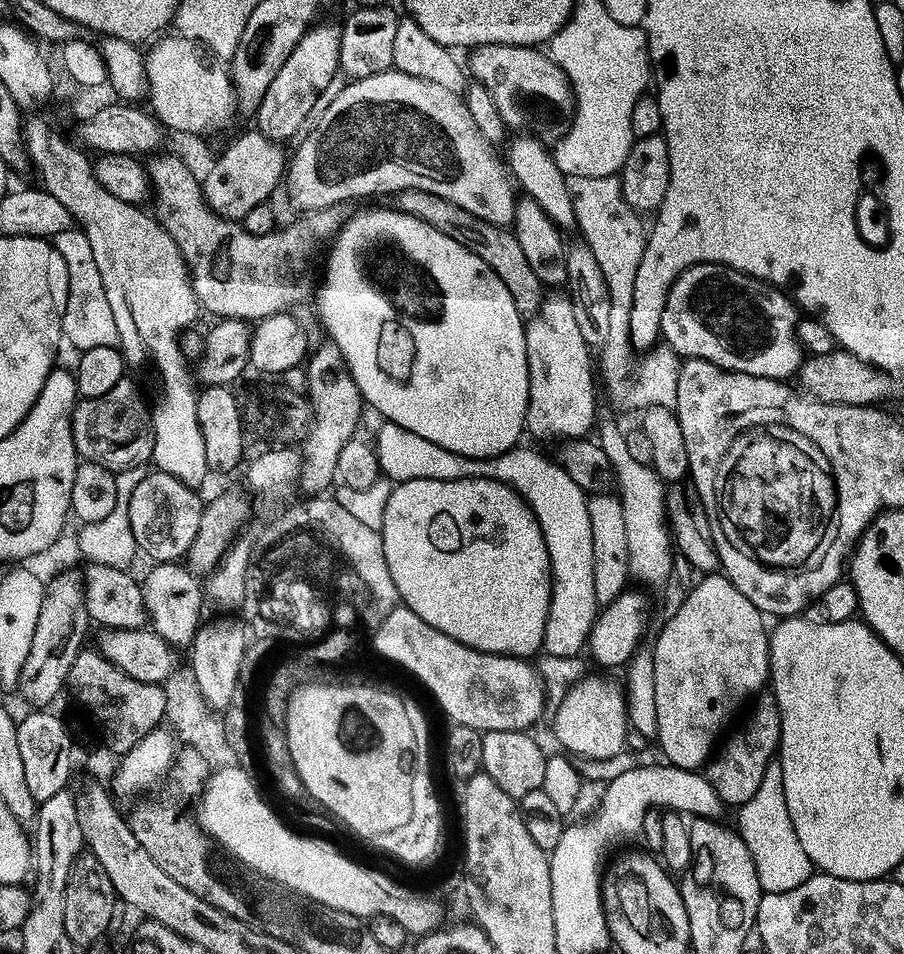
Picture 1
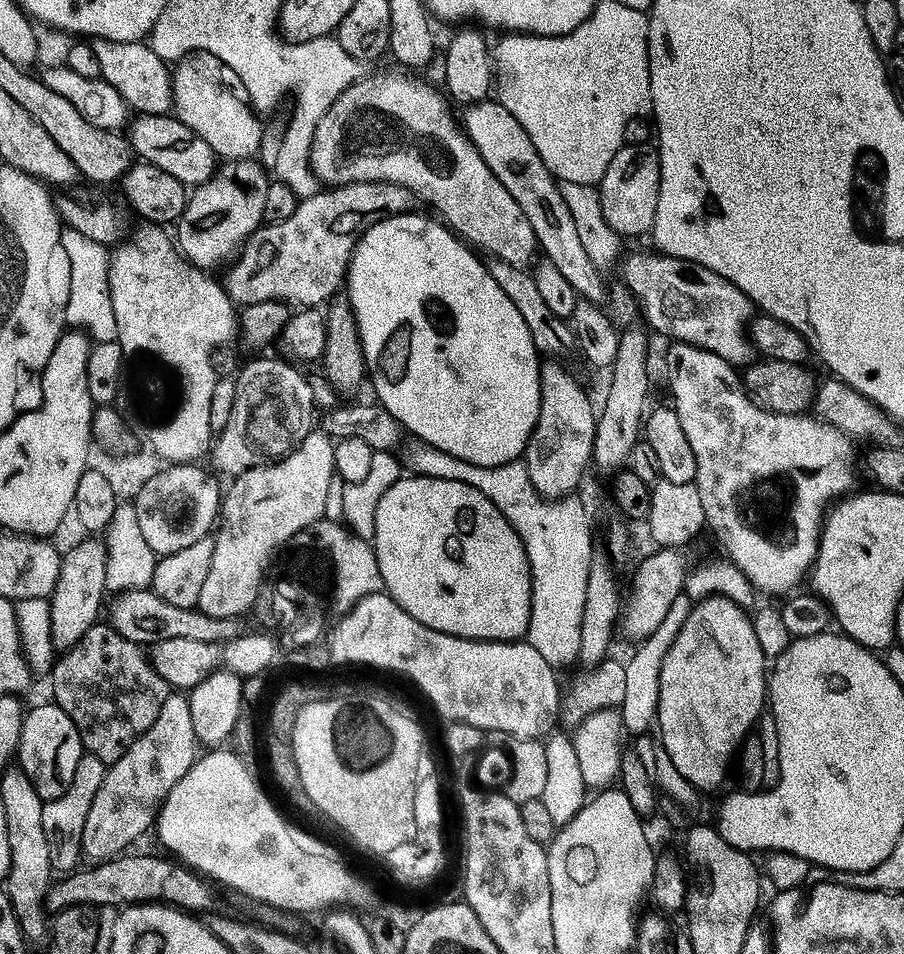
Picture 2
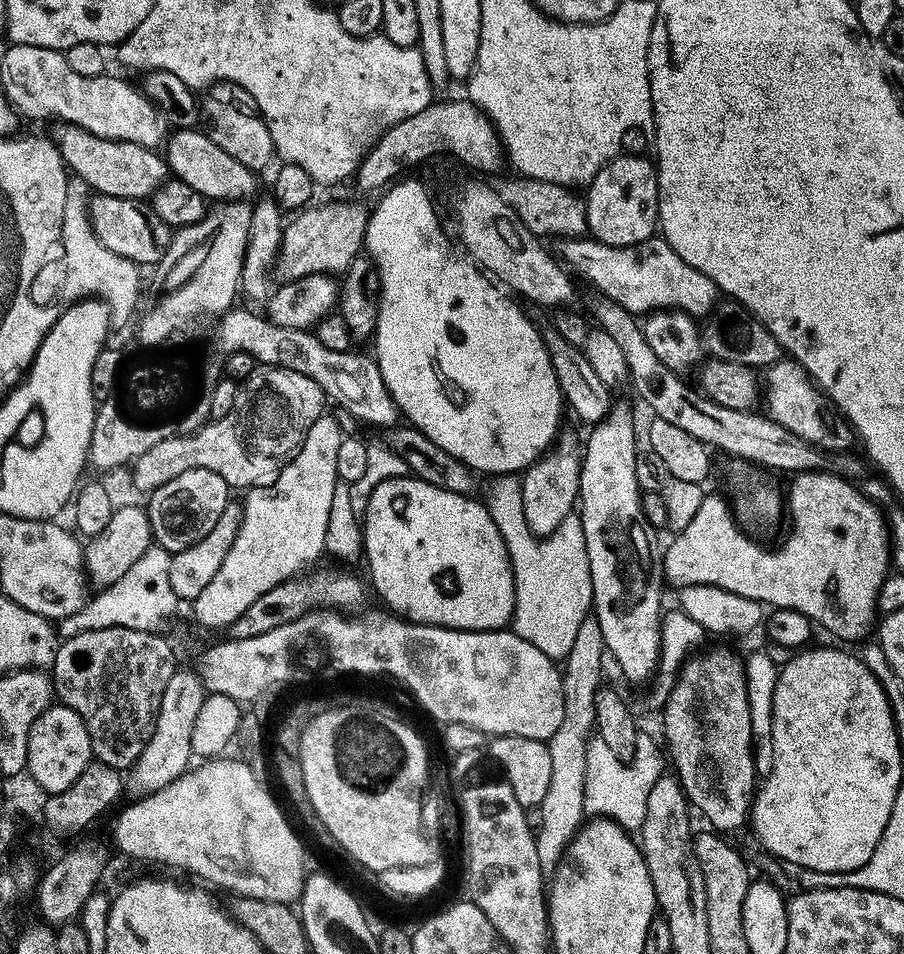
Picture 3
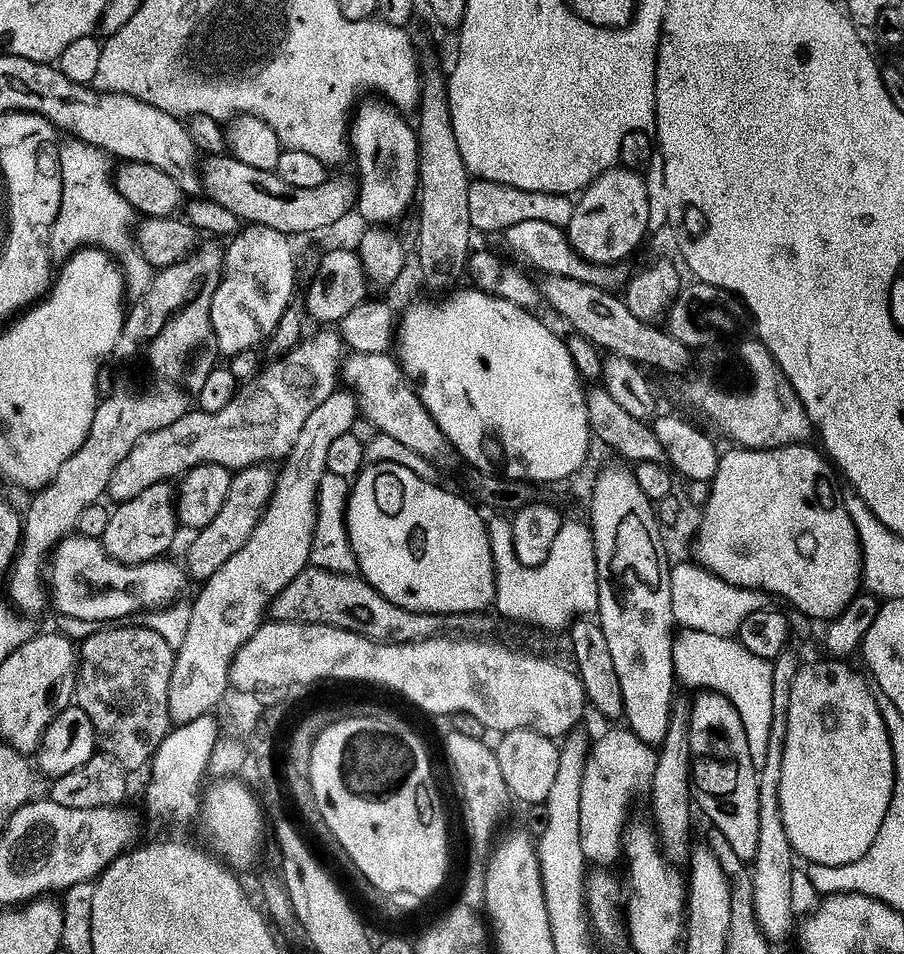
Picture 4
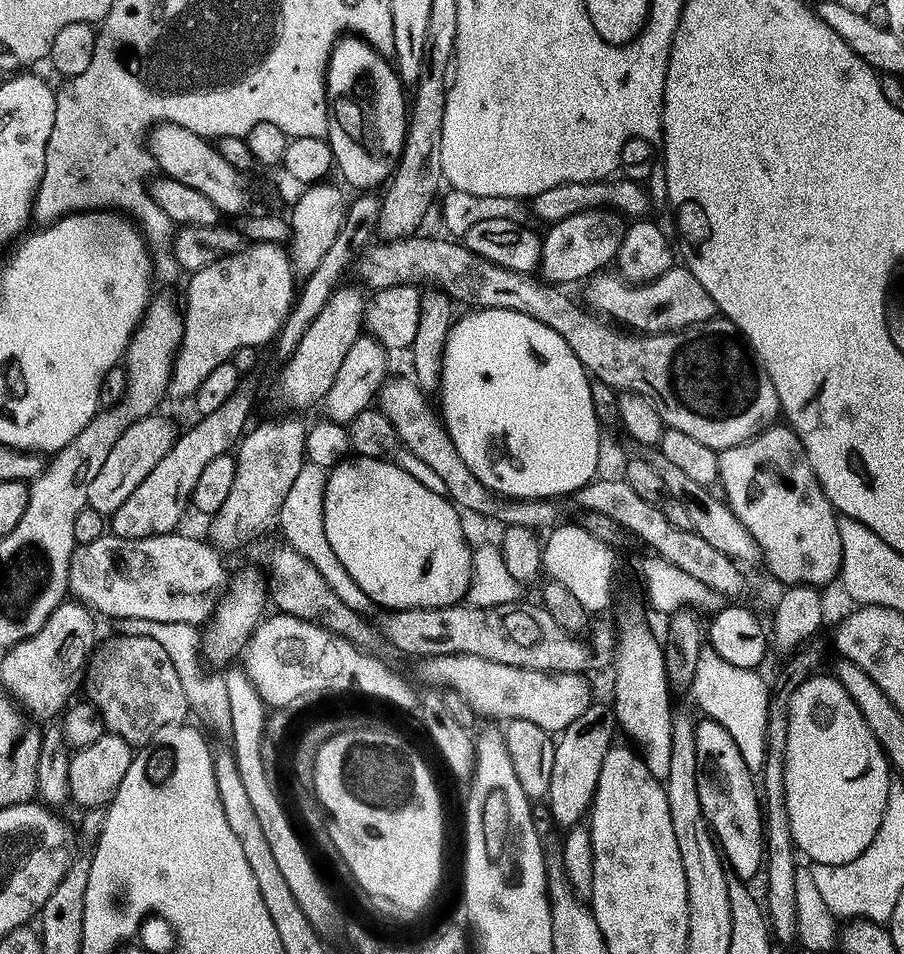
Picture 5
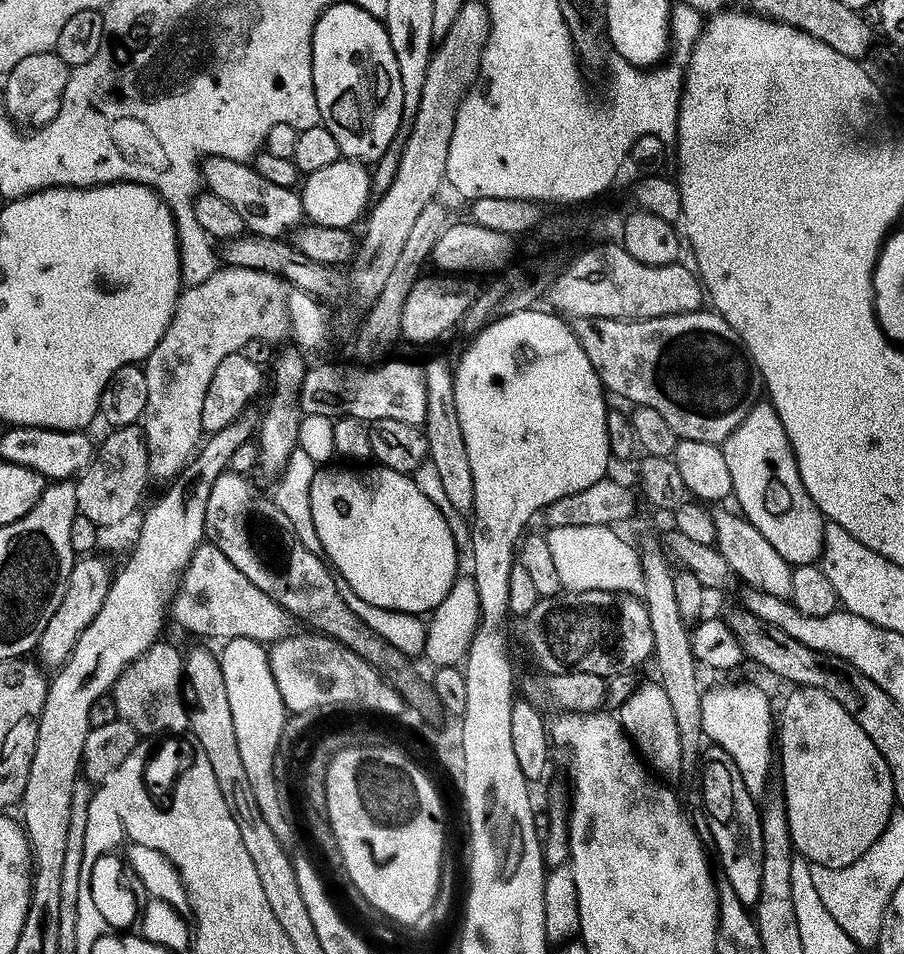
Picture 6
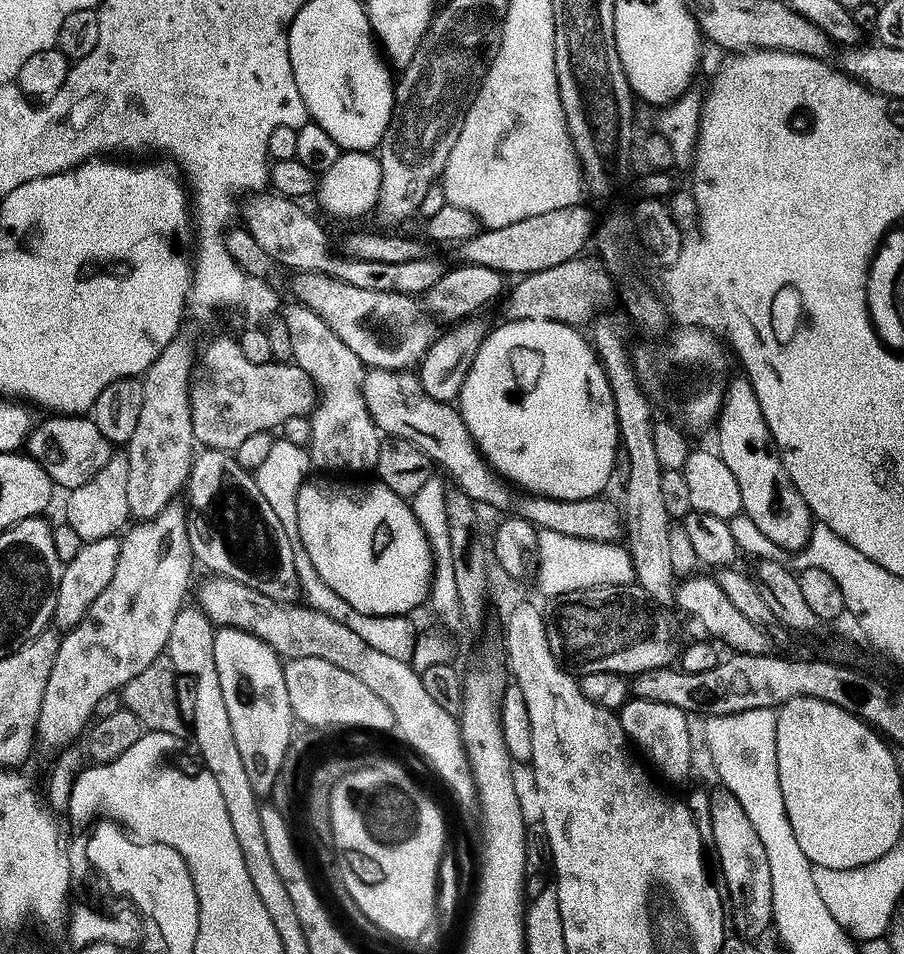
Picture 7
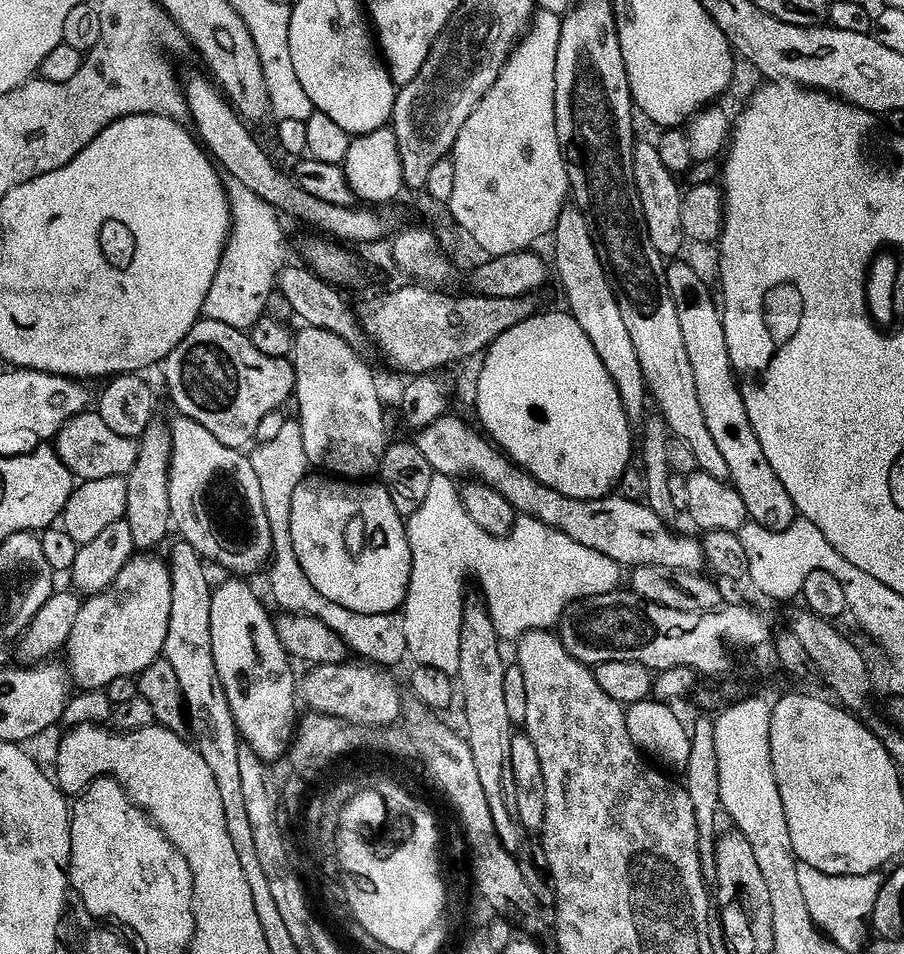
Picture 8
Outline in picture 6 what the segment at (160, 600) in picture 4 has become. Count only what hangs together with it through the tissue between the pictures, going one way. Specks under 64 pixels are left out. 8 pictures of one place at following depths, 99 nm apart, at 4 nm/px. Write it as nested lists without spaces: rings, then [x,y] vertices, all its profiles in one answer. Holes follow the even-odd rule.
[[[201,542],[194,550],[190,562],[180,576],[180,585],[170,605],[170,616],[188,632],[196,636],[209,636],[223,642],[234,638],[250,638],[259,644],[271,646],[276,641],[293,635],[294,618],[285,608],[278,606],[270,594],[262,594],[216,544]]]

